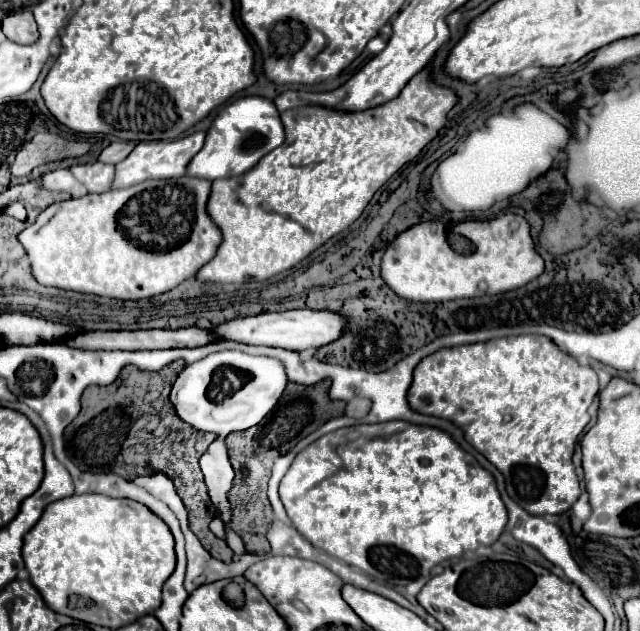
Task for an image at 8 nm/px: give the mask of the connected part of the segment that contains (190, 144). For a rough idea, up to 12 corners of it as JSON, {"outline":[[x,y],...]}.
{"outline":[[204,131],[140,141],[116,165],[112,189],[186,173]]}

